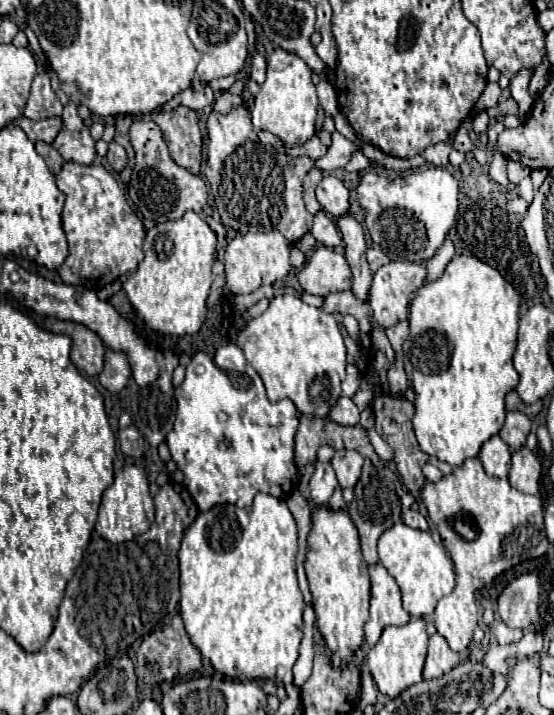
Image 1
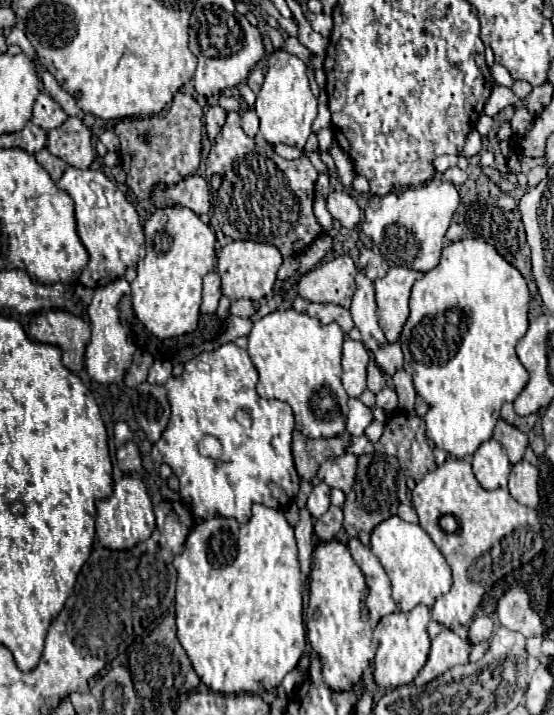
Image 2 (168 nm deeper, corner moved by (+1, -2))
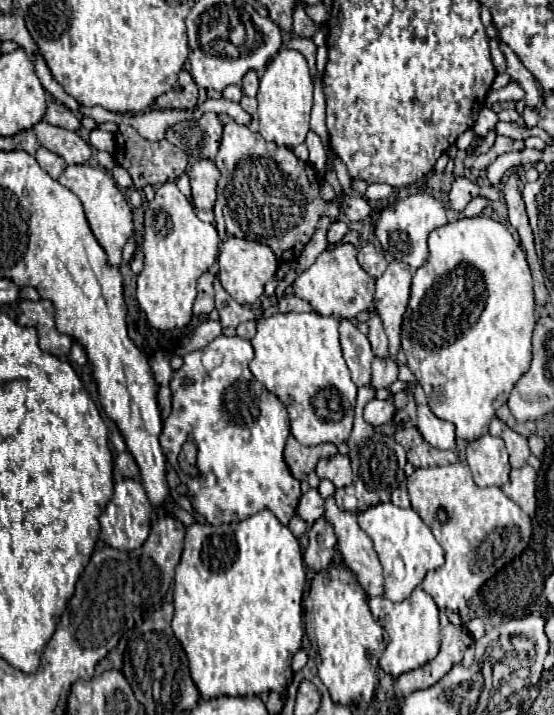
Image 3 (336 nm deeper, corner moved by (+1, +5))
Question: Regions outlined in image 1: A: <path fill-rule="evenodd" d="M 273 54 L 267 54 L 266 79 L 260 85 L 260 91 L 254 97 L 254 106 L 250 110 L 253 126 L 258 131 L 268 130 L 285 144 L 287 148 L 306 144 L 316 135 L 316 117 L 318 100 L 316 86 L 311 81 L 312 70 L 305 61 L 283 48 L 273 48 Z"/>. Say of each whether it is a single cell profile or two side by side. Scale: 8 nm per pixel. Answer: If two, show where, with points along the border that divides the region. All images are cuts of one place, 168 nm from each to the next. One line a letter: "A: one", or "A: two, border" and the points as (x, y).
A: one

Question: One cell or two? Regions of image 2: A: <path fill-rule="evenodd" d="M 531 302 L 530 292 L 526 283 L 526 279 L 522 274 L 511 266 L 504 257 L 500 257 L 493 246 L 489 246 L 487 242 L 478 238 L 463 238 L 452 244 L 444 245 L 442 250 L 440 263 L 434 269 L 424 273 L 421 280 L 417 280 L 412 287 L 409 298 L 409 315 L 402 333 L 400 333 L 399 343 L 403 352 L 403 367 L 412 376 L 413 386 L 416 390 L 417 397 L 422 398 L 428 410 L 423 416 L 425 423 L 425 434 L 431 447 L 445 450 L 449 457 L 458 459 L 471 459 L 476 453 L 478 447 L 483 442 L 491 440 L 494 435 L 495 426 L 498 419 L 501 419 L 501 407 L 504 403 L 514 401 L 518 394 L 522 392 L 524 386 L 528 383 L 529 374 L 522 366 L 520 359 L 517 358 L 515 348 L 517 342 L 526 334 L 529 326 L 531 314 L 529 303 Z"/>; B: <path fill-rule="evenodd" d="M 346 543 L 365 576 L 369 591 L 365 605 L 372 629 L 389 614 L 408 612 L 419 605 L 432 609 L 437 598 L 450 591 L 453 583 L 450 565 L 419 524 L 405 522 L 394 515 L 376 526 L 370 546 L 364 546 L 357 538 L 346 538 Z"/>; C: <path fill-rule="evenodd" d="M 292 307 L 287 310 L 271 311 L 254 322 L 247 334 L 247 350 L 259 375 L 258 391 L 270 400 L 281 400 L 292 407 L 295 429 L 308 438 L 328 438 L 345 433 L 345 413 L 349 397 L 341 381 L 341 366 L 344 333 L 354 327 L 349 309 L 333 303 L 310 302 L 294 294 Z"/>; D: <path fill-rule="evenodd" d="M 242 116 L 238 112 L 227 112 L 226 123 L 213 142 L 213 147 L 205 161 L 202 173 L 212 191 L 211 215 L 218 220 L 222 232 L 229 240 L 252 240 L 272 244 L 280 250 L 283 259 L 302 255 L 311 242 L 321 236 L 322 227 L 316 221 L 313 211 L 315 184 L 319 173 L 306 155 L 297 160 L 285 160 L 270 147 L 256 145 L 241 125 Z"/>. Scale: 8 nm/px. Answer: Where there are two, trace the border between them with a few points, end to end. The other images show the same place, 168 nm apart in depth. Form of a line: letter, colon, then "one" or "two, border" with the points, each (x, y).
A: one
B: two, border (369, 546), (369, 549), (387, 575), (390, 582), (391, 595), (399, 610)
C: two, border (292, 307), (319, 319), (325, 324), (329, 321), (334, 321), (345, 332)
D: one

